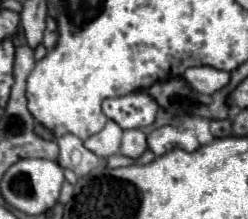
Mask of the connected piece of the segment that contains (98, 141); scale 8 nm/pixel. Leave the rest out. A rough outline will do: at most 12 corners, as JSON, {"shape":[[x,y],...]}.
{"shape":[[108,120],[84,146],[102,158],[118,154],[122,128]]}

